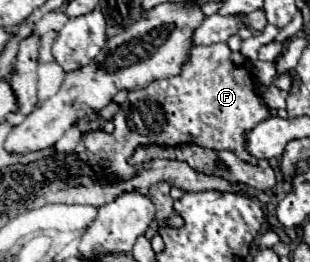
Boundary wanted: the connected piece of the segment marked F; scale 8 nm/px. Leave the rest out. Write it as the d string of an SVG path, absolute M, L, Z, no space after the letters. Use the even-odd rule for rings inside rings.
M227 44L193 46L189 56L177 76L155 80L141 90L131 90L113 118L115 130L111 134L105 130L83 132L75 148L77 160L95 168L101 176L119 178L117 182L137 174L137 168L129 166L129 158L145 144L199 144L211 150L231 150L239 160L249 162L251 156L245 154L245 130L271 118L271 110L261 104L255 92L249 60L239 52L231 52Z

